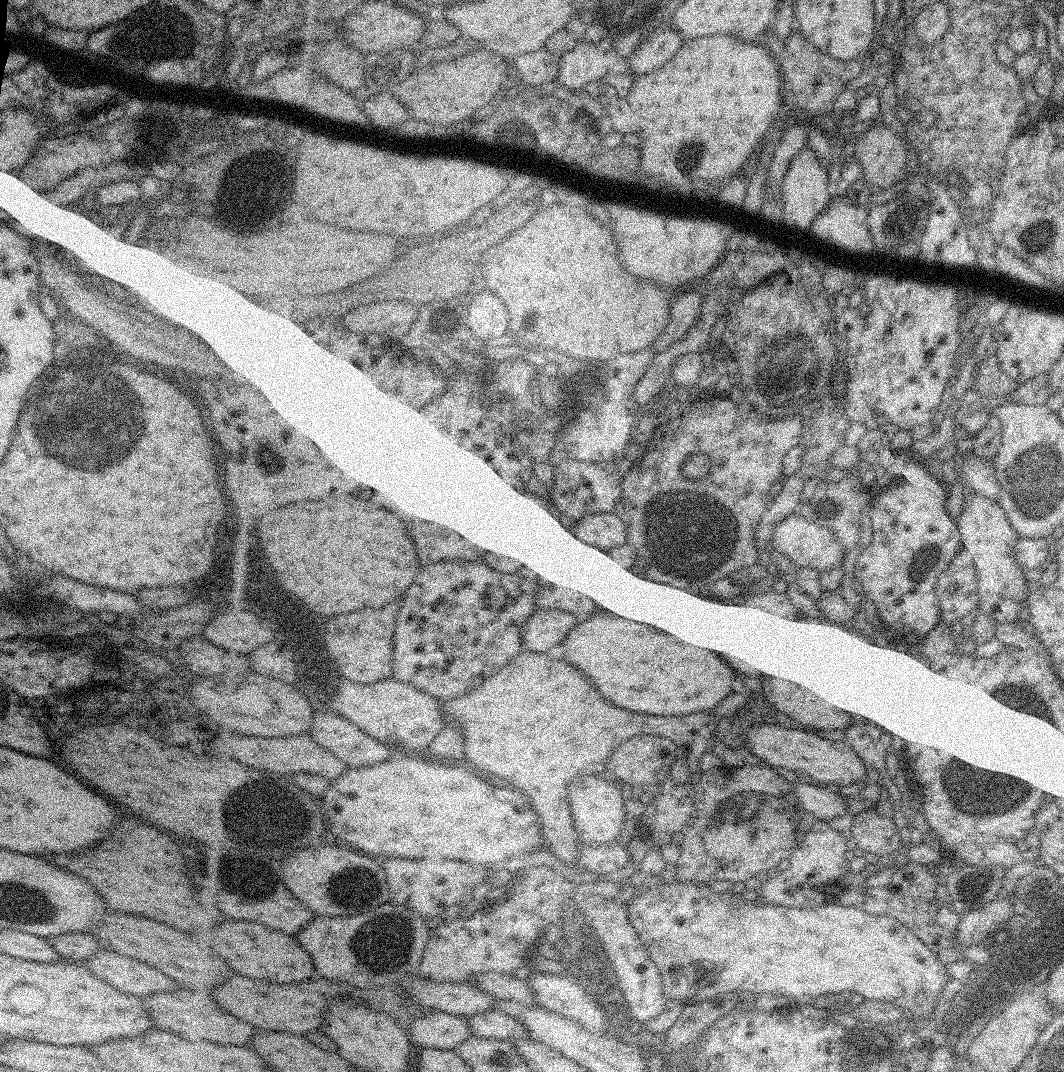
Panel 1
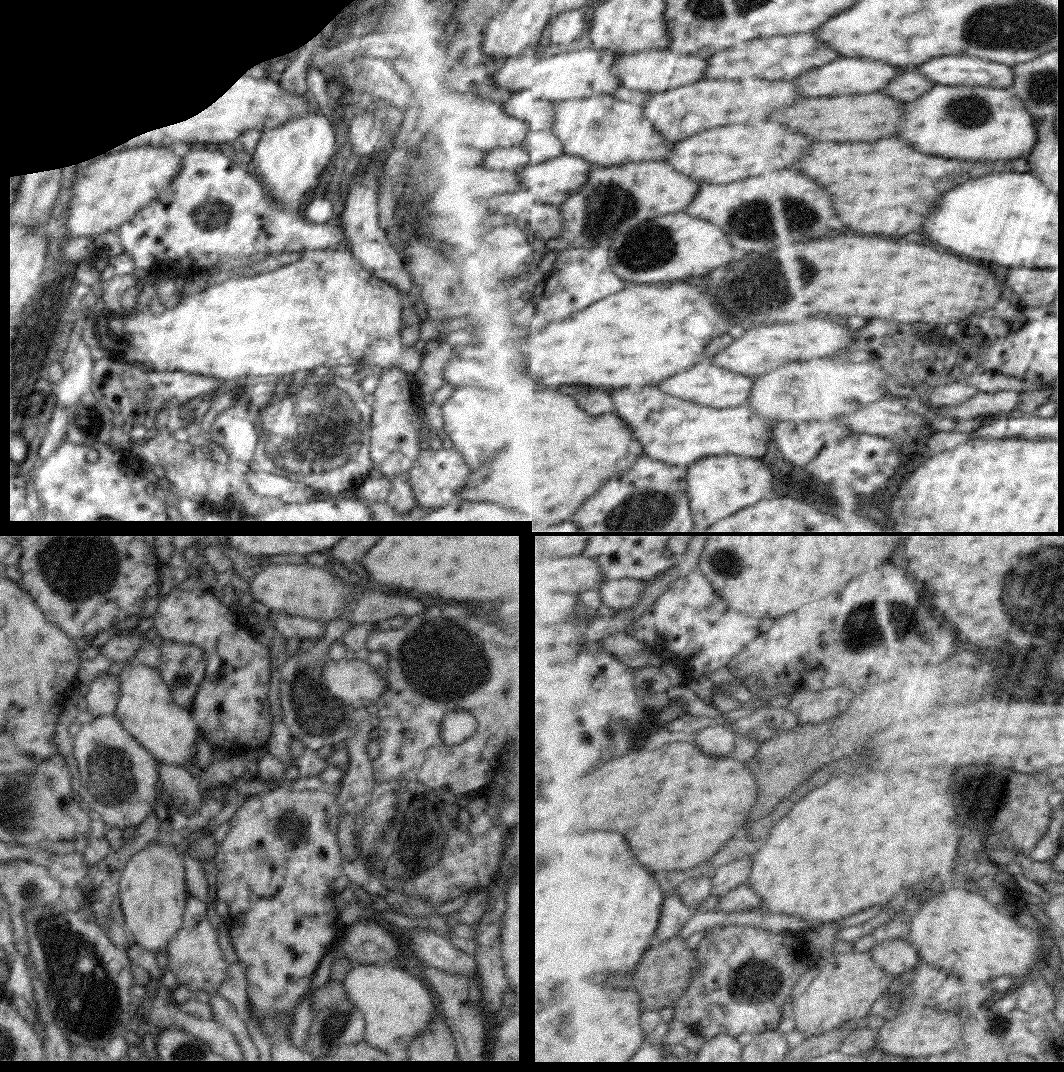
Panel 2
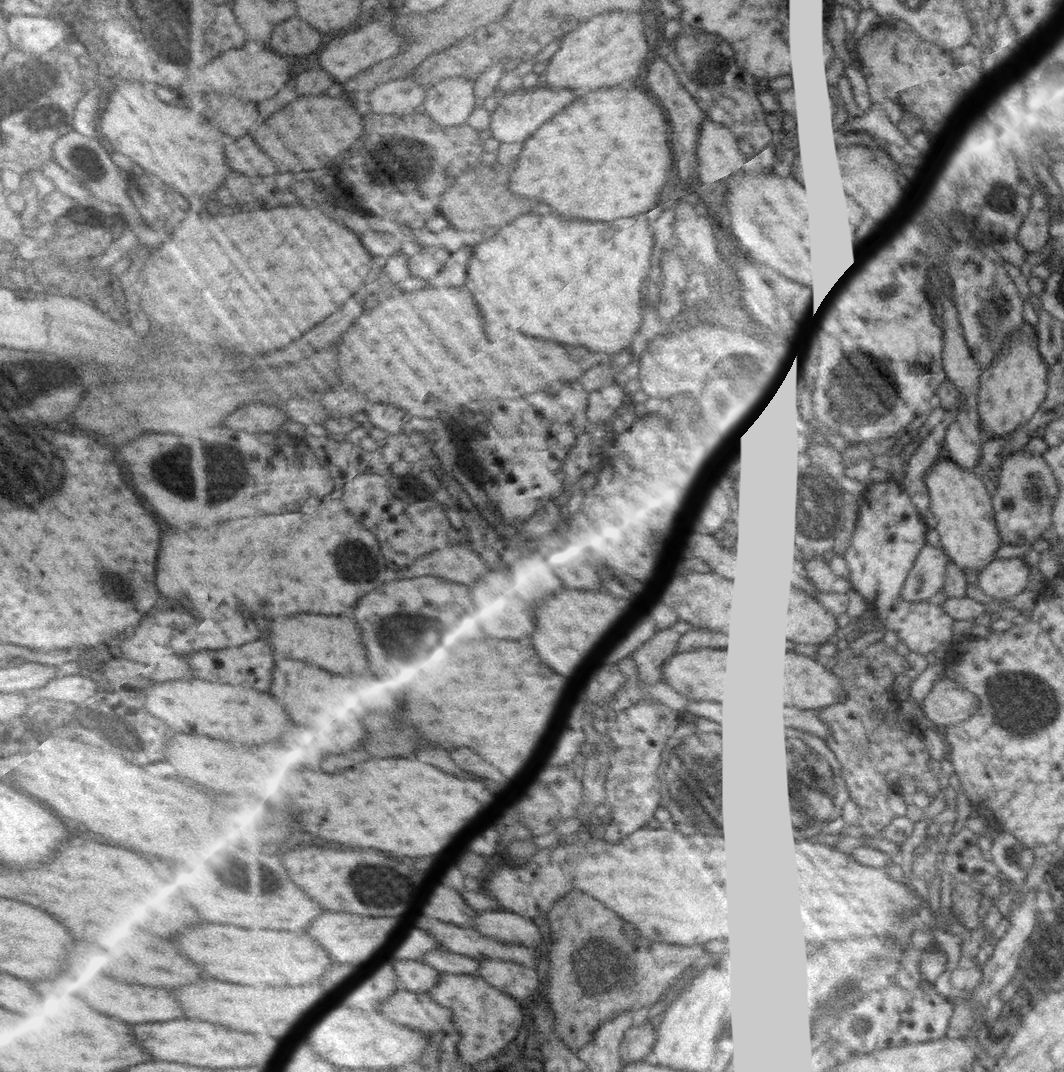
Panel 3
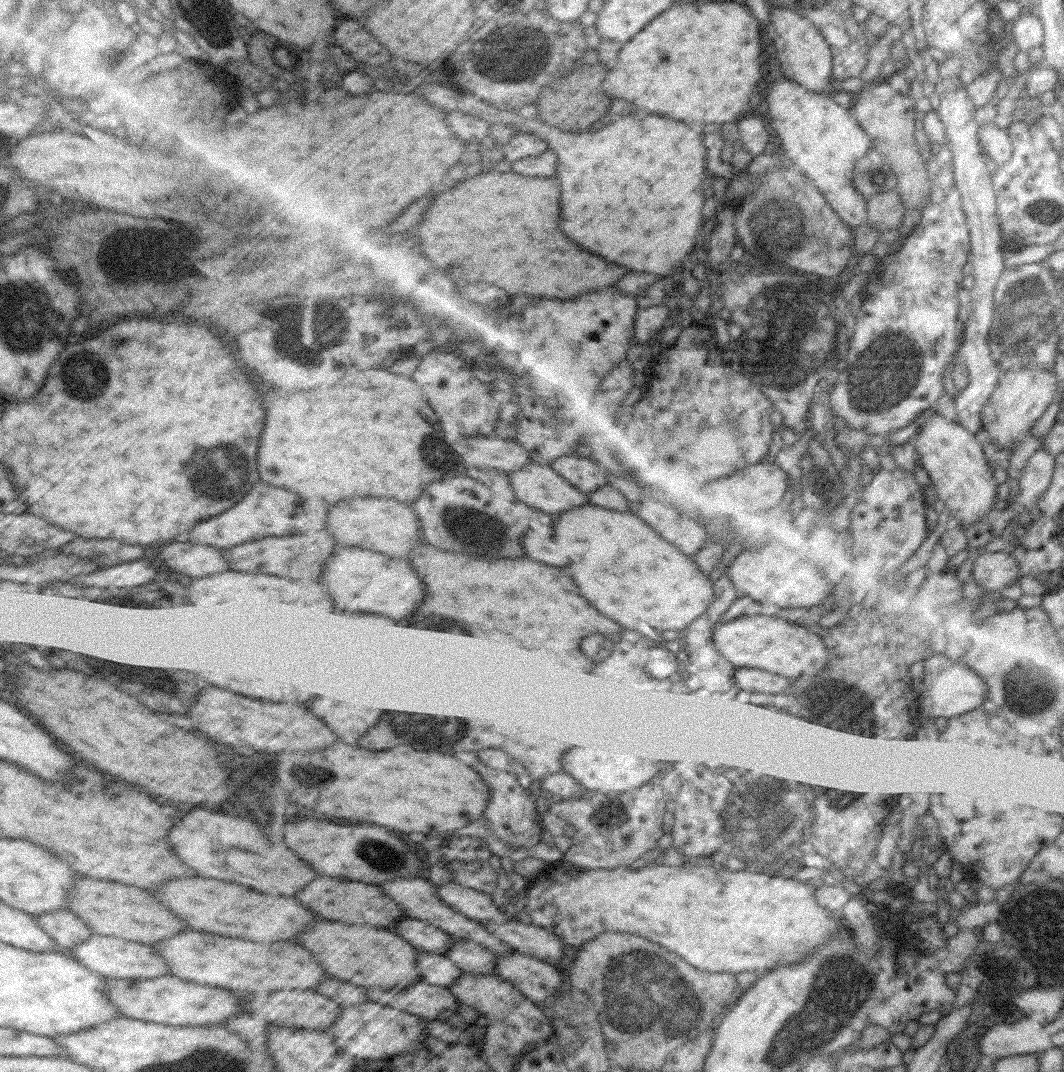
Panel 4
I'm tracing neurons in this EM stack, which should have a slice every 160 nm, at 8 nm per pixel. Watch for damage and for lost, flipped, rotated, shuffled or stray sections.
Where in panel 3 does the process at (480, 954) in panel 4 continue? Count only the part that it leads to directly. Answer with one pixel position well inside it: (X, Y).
(447, 962)

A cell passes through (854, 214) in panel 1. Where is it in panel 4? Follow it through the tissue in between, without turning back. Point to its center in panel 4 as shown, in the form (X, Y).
(821, 139)

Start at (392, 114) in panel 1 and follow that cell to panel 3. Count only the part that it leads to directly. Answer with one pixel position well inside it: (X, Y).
(245, 156)

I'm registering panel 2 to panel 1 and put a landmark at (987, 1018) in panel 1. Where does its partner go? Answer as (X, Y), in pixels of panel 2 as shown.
(20, 319)

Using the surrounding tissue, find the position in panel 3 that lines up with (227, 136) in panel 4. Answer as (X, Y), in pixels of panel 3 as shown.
(113, 276)

